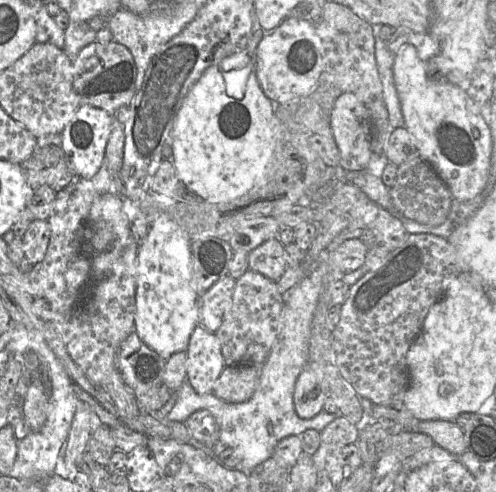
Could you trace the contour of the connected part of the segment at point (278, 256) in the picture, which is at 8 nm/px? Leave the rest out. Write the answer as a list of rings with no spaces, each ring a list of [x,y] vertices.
[[[273,237],[247,253],[248,270],[277,281],[287,268],[284,245]]]

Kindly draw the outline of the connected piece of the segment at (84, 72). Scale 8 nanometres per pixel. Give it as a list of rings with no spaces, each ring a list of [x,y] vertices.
[[[94,41],[85,46],[72,62],[73,87],[81,105],[88,104],[110,114],[115,114],[120,107],[130,105],[135,95],[136,66],[132,54],[124,45],[116,41],[108,43]]]

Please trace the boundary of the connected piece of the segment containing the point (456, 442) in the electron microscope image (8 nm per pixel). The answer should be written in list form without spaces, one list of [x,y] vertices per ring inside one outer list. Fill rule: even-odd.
[[[430,420],[418,422],[418,431],[429,435],[435,444],[443,447],[454,456],[467,451],[463,429],[450,420]]]

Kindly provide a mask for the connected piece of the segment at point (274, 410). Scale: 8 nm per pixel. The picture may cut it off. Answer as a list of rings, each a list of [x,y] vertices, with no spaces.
[[[327,263],[319,265],[294,287],[282,293],[284,308],[281,329],[266,361],[259,366],[260,377],[253,395],[245,402],[228,403],[213,393],[198,394],[188,381],[184,381],[176,393],[176,402],[168,413],[166,422],[182,422],[199,410],[210,411],[218,426],[218,445],[229,448],[225,463],[228,469],[239,469],[245,473],[269,459],[277,443],[290,435],[300,435],[308,429],[321,432],[336,417],[336,414],[321,411],[309,419],[300,418],[294,408],[293,392],[297,377],[308,365],[311,323],[318,302],[321,282],[327,273]]]

